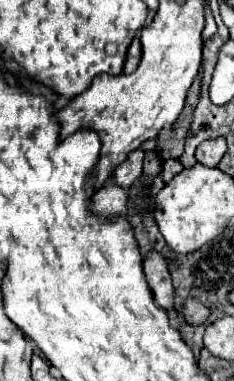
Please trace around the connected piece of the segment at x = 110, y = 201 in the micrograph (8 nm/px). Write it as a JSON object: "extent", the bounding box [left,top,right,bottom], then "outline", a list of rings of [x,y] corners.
{"extent":[92,176,126,216],"outline":[[[108,176],[108,180],[104,182],[104,186],[94,194],[92,200],[92,210],[100,216],[126,216],[126,190],[122,190],[122,186],[116,186],[114,176]]]}

